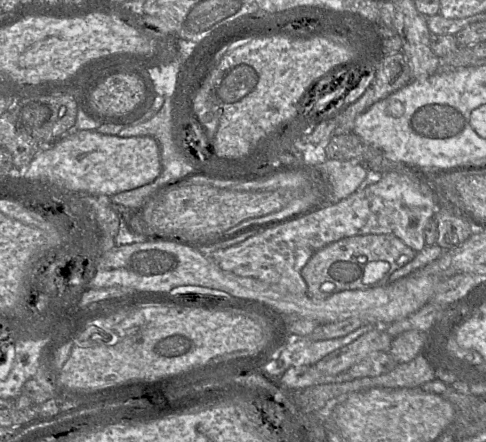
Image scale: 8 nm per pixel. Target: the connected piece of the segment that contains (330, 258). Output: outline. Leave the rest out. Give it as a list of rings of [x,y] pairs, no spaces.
[[[392,234],[346,237],[315,252],[301,270],[311,298],[326,299],[345,290],[367,290],[388,283],[390,275],[415,257],[416,252]]]

